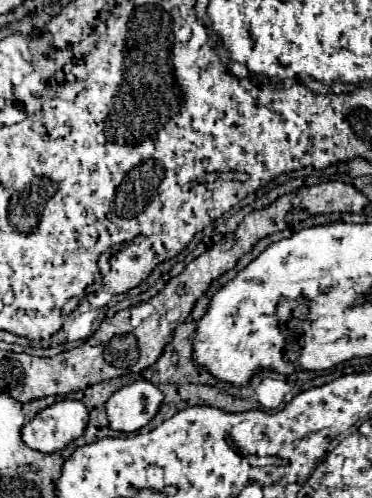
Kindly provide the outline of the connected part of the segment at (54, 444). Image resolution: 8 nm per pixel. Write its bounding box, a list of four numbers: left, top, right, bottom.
[22,399,88,453]

